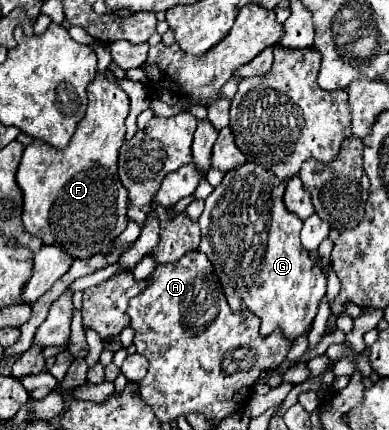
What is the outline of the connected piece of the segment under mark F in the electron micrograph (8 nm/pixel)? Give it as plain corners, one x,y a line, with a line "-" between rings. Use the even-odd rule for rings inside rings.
96,74
96,82
88,86
88,110
84,122
76,128
68,148
54,150
40,140
26,146
16,172
16,182
24,196
24,232
40,238
46,246
64,250
72,258
90,258
110,250
112,242
128,224
128,190
116,172
128,110
130,100
126,92
118,88
116,78
112,74

